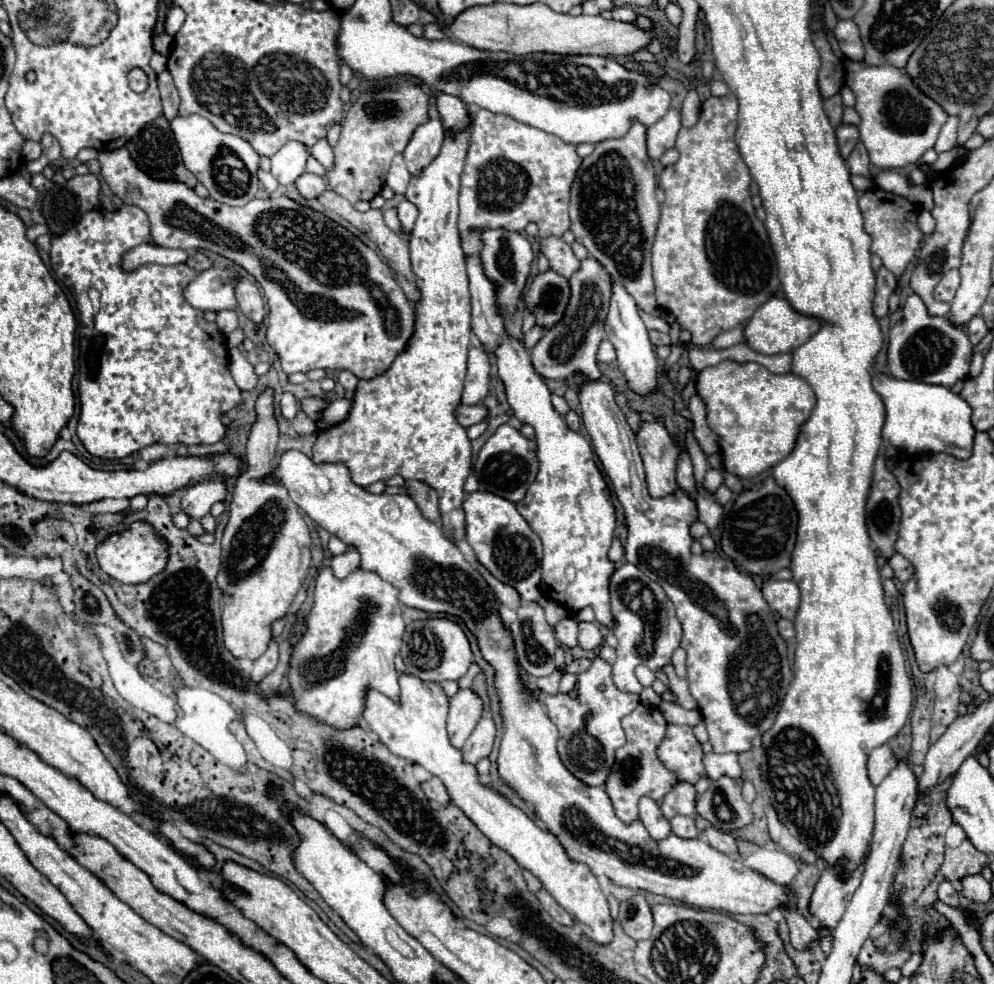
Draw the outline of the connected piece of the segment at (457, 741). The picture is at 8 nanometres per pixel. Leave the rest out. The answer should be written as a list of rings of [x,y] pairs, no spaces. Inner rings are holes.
[[[458,690],[450,698],[448,736],[454,748],[462,748],[482,716],[482,700],[472,690]]]

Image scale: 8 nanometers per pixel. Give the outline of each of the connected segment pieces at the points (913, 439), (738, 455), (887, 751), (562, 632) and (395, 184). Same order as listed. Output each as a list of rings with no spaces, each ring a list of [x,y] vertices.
[[[872,374],[872,386],[880,394],[886,406],[886,422],[882,428],[882,438],[894,448],[906,450],[910,454],[952,454],[956,458],[968,458],[972,454],[974,428],[970,424],[972,408],[950,388],[898,380],[888,374]]]
[[[724,360],[716,366],[708,366],[698,372],[696,376],[696,392],[706,404],[706,420],[712,432],[718,436],[718,446],[722,454],[722,466],[726,472],[738,476],[738,478],[754,478],[770,468],[774,468],[780,460],[784,460],[796,446],[798,434],[802,424],[808,420],[816,396],[810,388],[810,384],[788,372],[788,374],[772,374],[768,368],[756,362],[734,362]]]
[[[888,744],[874,748],[870,752],[870,756],[868,756],[870,782],[874,786],[878,786],[890,774],[890,770],[894,770],[896,766],[898,766],[898,758],[894,756],[894,752],[892,752],[892,748]]]
[[[564,618],[556,628],[554,628],[560,644],[564,648],[574,648],[578,644],[578,624],[572,618]]]
[[[398,154],[392,160],[392,166],[390,166],[390,172],[386,178],[386,186],[396,194],[404,194],[408,188],[408,182],[410,182],[410,172],[404,164],[404,158]]]

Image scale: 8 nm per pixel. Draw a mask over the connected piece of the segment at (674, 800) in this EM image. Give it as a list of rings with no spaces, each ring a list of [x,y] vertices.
[[[676,784],[668,796],[664,796],[662,800],[662,814],[666,820],[672,820],[674,816],[682,814],[682,816],[694,816],[696,814],[696,790],[692,784]]]

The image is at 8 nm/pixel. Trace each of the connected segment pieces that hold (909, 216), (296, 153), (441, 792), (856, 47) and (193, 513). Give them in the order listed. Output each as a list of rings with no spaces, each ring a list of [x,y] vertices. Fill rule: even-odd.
[[[880,188],[866,190],[860,196],[858,206],[860,206],[862,214],[864,214],[864,230],[872,238],[872,254],[876,254],[876,252],[892,252],[892,254],[896,254],[896,256],[880,256],[880,254],[876,254],[876,256],[882,260],[882,264],[890,272],[894,272],[896,278],[900,278],[904,274],[906,266],[912,262],[916,250],[920,248],[920,242],[924,240],[924,234],[918,228],[918,212],[916,212],[916,206],[908,198],[890,194],[890,192],[880,190]]]
[[[288,142],[270,158],[272,160],[270,174],[278,180],[278,184],[288,186],[306,170],[306,158],[308,148],[304,148],[304,144]]]
[[[432,778],[430,782],[424,782],[422,784],[422,790],[424,790],[424,794],[426,794],[428,800],[436,800],[442,806],[448,806],[450,804],[450,796],[446,792],[446,786],[438,778]]]
[[[838,20],[834,28],[834,36],[840,44],[840,50],[850,60],[862,60],[864,58],[864,44],[860,38],[860,30],[854,24],[854,20]]]
[[[198,482],[184,490],[182,496],[182,510],[190,518],[202,518],[210,512],[214,502],[220,502],[226,498],[226,486],[222,482]]]

